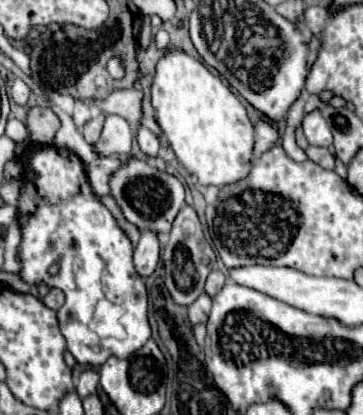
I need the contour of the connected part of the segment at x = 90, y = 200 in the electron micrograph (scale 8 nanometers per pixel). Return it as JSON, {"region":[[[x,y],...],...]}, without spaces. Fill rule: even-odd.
{"region":[[[26,147],[20,155],[20,163],[26,165],[32,173],[36,173],[34,179],[24,177],[24,187],[20,191],[18,199],[18,221],[22,229],[22,241],[18,245],[16,259],[20,263],[20,277],[28,285],[40,285],[46,283],[48,289],[56,287],[64,291],[66,301],[58,311],[58,325],[60,333],[66,339],[66,349],[74,355],[74,359],[82,365],[102,365],[108,357],[120,357],[126,359],[134,351],[138,351],[148,339],[150,339],[150,323],[148,323],[148,291],[146,283],[134,269],[134,247],[128,235],[118,227],[114,215],[102,205],[100,197],[92,191],[90,179],[84,171],[82,159],[66,149],[66,147]],[[52,265],[58,265],[58,273],[50,275],[48,269]],[[100,301],[108,301],[114,307],[120,307],[124,311],[124,329],[126,339],[100,339],[96,331],[90,329],[90,319],[94,315],[94,309]]]}

